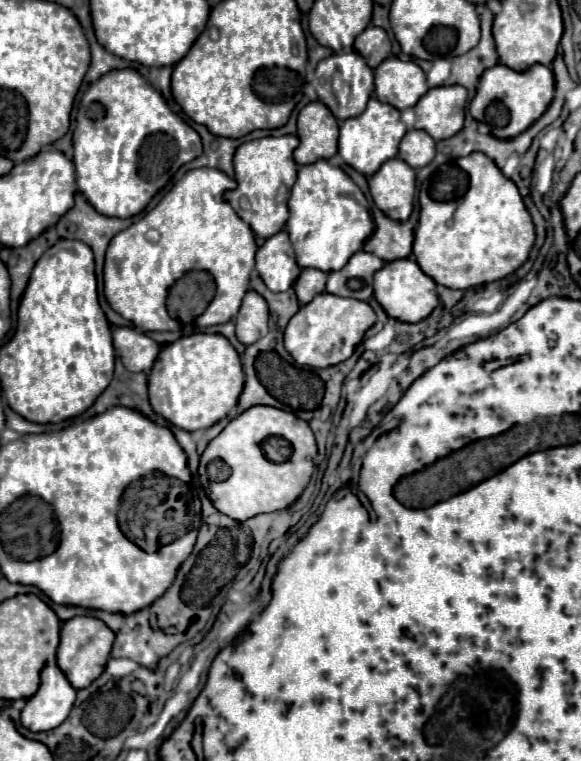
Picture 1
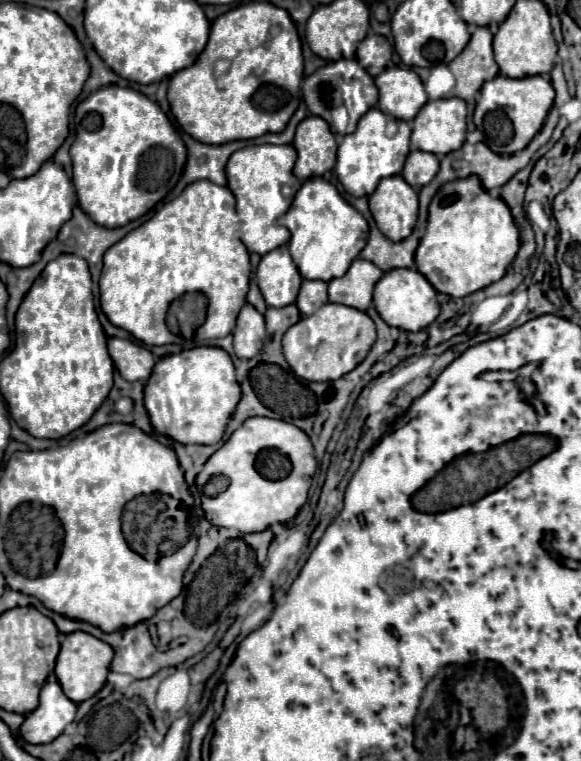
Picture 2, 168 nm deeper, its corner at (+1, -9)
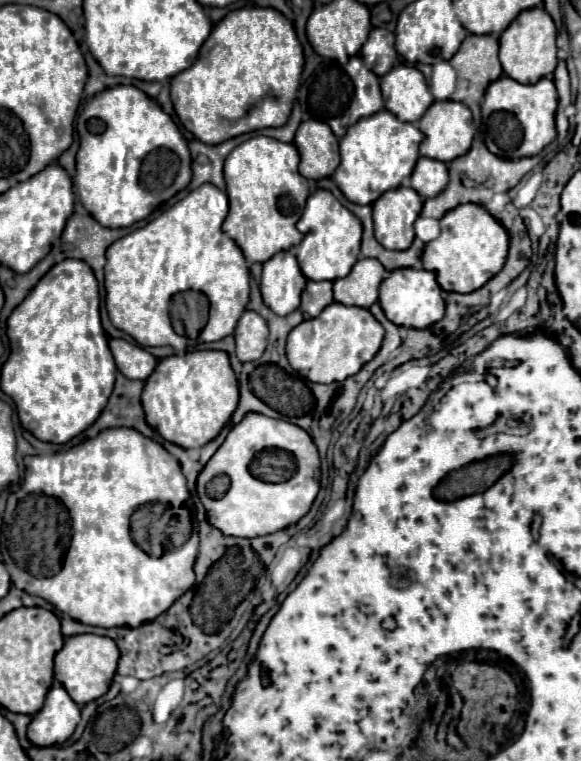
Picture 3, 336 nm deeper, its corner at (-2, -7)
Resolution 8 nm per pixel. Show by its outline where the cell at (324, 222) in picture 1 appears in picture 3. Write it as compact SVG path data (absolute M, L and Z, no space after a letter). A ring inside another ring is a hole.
M318 188L310 194L304 214L298 220L298 230L302 232L302 242L294 248L294 254L302 274L308 280L338 280L344 278L358 260L360 254L360 238L362 238L362 222L344 208L330 190Z

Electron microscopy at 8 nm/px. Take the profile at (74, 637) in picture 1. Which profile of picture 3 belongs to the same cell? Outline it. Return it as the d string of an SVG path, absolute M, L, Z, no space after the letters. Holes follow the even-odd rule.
M78 634L64 640L64 648L56 654L54 660L54 678L66 688L70 698L74 698L76 704L84 706L86 702L92 702L106 694L112 676L116 672L118 664L118 646L114 640L106 636L96 634Z

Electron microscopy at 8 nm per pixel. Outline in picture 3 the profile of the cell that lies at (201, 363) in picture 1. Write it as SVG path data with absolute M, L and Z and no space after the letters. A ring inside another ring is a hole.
M194 350L184 356L162 358L152 376L146 380L142 392L142 406L146 412L146 422L154 430L158 430L164 440L182 448L200 448L208 444L226 426L226 422L238 406L238 380L230 366L228 354L222 350Z

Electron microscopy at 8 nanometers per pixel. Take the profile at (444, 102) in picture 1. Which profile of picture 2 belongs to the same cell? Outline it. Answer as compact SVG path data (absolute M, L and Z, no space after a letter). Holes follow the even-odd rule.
M459 98L429 100L413 120L411 148L431 152L435 156L445 156L453 150L459 150L467 136L467 104Z

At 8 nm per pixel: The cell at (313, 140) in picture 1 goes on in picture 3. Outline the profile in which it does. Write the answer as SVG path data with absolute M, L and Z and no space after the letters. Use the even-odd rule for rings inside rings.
M318 120L302 122L296 132L294 146L300 152L298 170L304 178L312 178L312 180L328 178L340 162L338 138L332 134L326 122L318 122Z

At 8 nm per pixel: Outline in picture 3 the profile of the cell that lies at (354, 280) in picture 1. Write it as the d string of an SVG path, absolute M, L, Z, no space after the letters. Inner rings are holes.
M360 258L346 278L334 280L334 300L344 306L370 308L378 300L384 266L376 258Z

